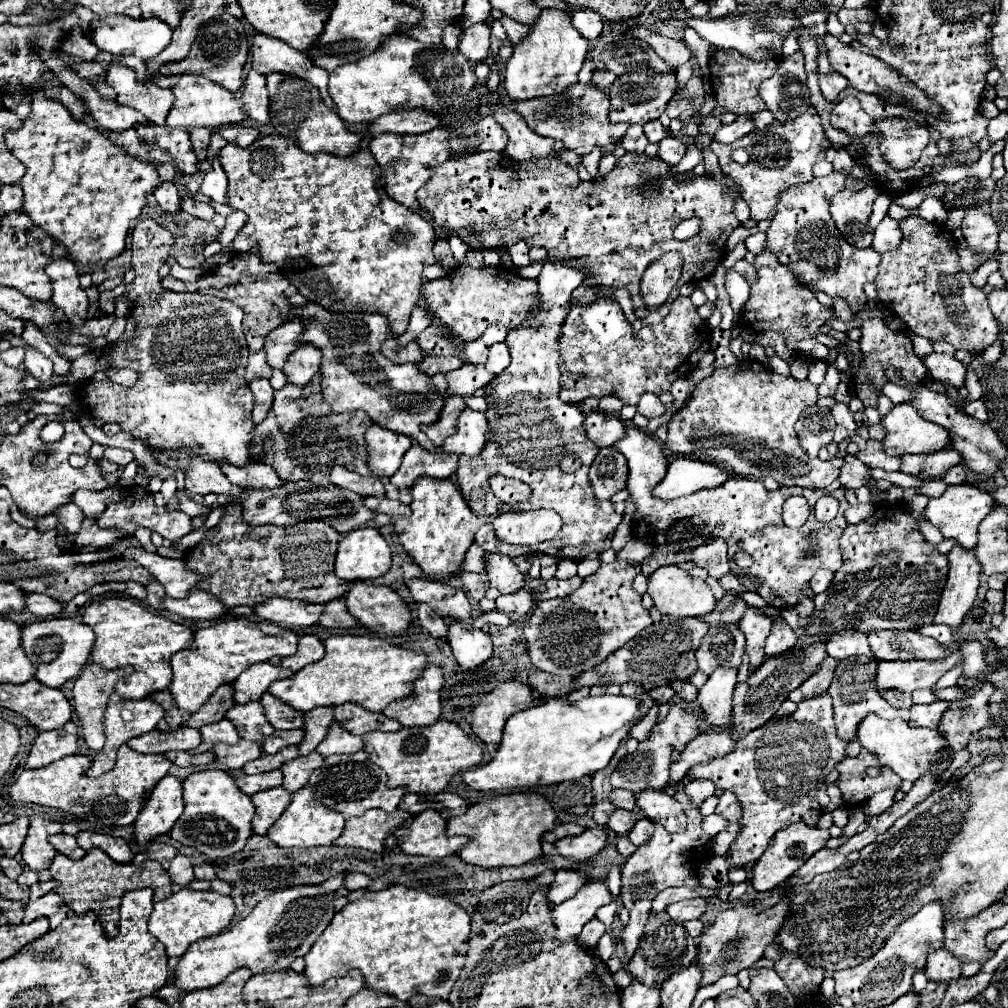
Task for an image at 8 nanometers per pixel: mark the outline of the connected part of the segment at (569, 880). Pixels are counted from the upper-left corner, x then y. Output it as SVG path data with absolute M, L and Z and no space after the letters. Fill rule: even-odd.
M558 869L556 871L556 879L550 885L548 899L552 901L552 905L558 905L558 903L570 899L586 881L588 879L586 879L586 875L582 871L576 871L576 869Z

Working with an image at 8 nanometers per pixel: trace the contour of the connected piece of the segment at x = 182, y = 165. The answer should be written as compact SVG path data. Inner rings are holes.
M136 125L136 133L142 141L146 143L154 143L158 147L162 147L164 151L168 151L174 159L174 163L178 165L180 173L198 173L198 159L194 155L192 143L190 143L190 135L186 129L172 129L172 127L158 127L158 125Z

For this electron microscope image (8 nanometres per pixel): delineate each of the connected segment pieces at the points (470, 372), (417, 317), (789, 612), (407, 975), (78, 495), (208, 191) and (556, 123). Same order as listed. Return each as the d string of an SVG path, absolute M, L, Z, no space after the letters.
M464 363L456 371L446 373L448 381L448 395L472 395L476 389L488 385L494 379L492 373L484 369L484 365L470 365Z
M414 307L414 309L412 309L412 317L410 317L408 329L406 329L402 335L396 335L394 339L400 341L400 345L406 345L406 343L414 341L430 323L432 323L432 319L428 317L428 313L426 313L422 307Z
M795 608L784 609L781 612L782 618L790 625L791 629L797 634L797 636L804 635L803 628L799 626L799 615Z
M392 885L382 891L366 891L362 899L344 905L344 909L334 915L328 929L304 955L304 973L312 985L322 985L330 977L344 977L350 969L360 969L370 989L390 993L402 1001L408 1001L414 993L448 999L448 993L454 987L466 961L468 937L470 913L460 905L456 905L448 897L428 895L426 891L408 889L404 885Z
M114 489L76 491L72 495L72 503L76 503L86 513L86 517L92 517L92 519L98 519L108 503L120 501L120 499L122 499L122 495L118 491L114 491Z
M214 161L212 171L204 175L204 181L200 185L200 193L204 193L212 203L226 203L226 189L228 189L228 181L226 181L226 173L220 167L218 161Z
M570 85L564 93L560 95L550 95L550 97L536 97L536 99L522 99L514 101L514 111L522 115L528 123L528 127L542 135L550 137L554 141L562 141L564 149L570 149L578 155L590 153L594 147L600 149L612 149L620 145L626 129L630 127L628 123L612 123L608 119L608 95L592 85Z

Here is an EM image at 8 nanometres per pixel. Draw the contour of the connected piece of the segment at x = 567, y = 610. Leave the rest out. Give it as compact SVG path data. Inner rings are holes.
M614 561L610 565L600 565L600 569L586 577L570 595L538 601L524 625L528 655L534 667L552 675L578 677L602 663L642 629L650 627L652 619L642 607L642 595L632 589L632 579L636 575L638 571L632 563Z

